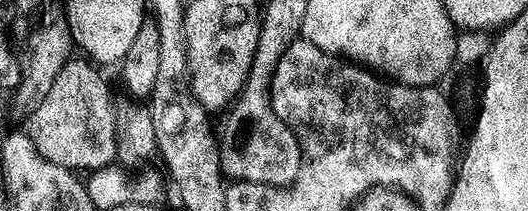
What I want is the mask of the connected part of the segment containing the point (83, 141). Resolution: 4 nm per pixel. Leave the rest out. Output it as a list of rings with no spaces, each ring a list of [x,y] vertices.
[[[82,61],[65,62],[45,100],[25,122],[25,133],[33,140],[37,152],[45,160],[72,172],[92,172],[116,161],[117,111],[111,90],[99,70],[90,61]]]

